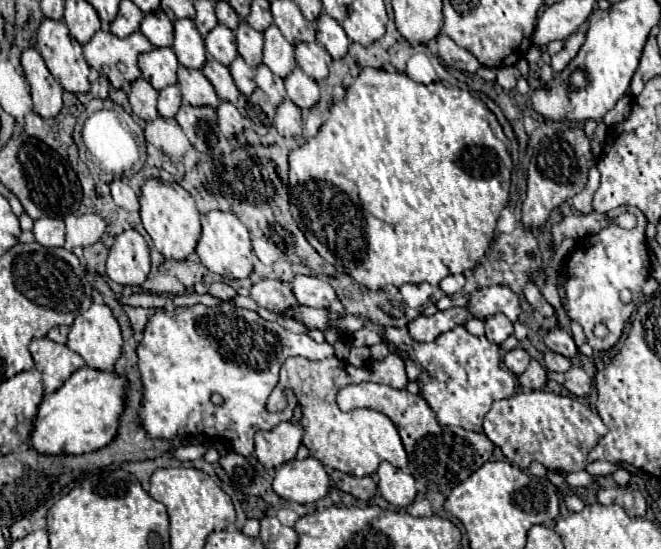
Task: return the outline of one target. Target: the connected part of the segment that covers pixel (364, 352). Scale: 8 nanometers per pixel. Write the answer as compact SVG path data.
M351 346L347 361L349 364L354 364L354 366L362 366L367 357L370 357L367 347Z

